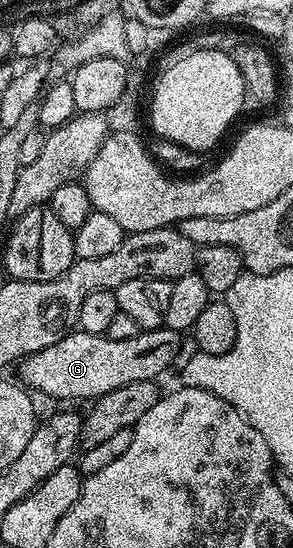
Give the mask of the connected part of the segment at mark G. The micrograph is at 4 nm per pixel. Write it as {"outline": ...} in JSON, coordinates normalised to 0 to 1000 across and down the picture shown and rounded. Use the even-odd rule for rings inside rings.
{"outline":[[[270,599],[229,609],[198,628],[171,628],[126,646],[65,662],[65,695],[99,714],[140,712],[177,726],[345,726],[362,715],[389,715],[389,708],[416,708],[430,701],[457,701],[457,693],[532,693],[543,682],[560,682],[587,668],[587,659],[614,646],[618,604],[549,599],[543,602],[485,602],[471,613],[444,620],[375,620],[348,609],[297,609]]]}

